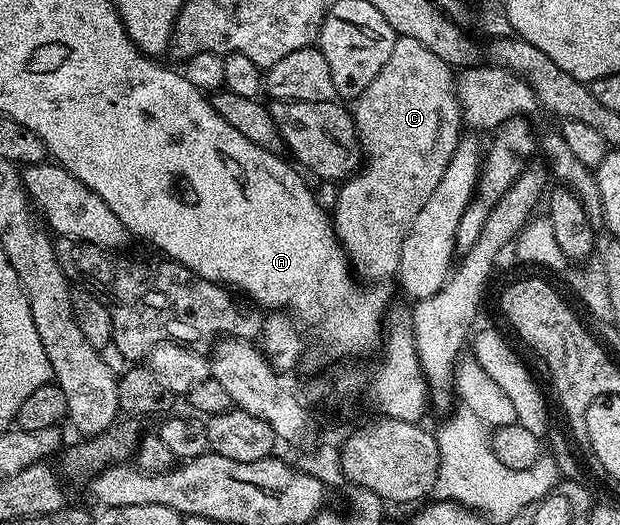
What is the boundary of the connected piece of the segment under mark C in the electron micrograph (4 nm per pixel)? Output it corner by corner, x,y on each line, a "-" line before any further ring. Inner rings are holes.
398,36
392,54
388,54
388,62
384,62
384,70
380,70
380,74
372,78
368,90
353,101
352,115
363,161
358,171
339,187
332,209
334,233
346,251
351,269
363,281
386,282
389,276
391,279
397,273
404,238
408,238
416,214
424,210
424,202
432,198
432,190
440,186
440,178
444,178
444,170
463,135
464,121
456,95
455,73
449,64
436,58
428,46
420,46
416,38

